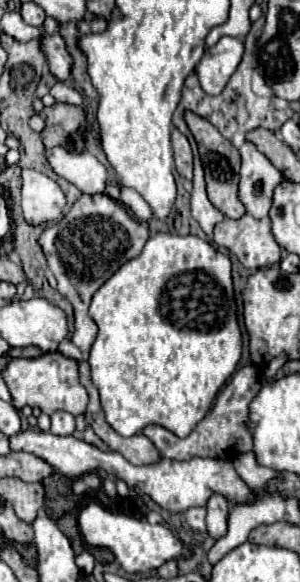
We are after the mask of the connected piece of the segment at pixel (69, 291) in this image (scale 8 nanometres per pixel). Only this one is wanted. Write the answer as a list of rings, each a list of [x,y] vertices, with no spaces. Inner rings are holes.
[[[82,194],[80,200],[70,208],[70,212],[50,228],[42,232],[40,246],[46,254],[48,268],[58,278],[62,274],[68,284],[60,286],[60,292],[70,300],[74,306],[74,344],[88,352],[94,338],[96,338],[96,322],[88,314],[90,298],[92,294],[110,278],[126,260],[138,256],[142,252],[142,246],[146,244],[146,238],[150,236],[148,226],[138,224],[134,218],[128,216],[128,212],[118,206],[110,196],[106,194]]]

